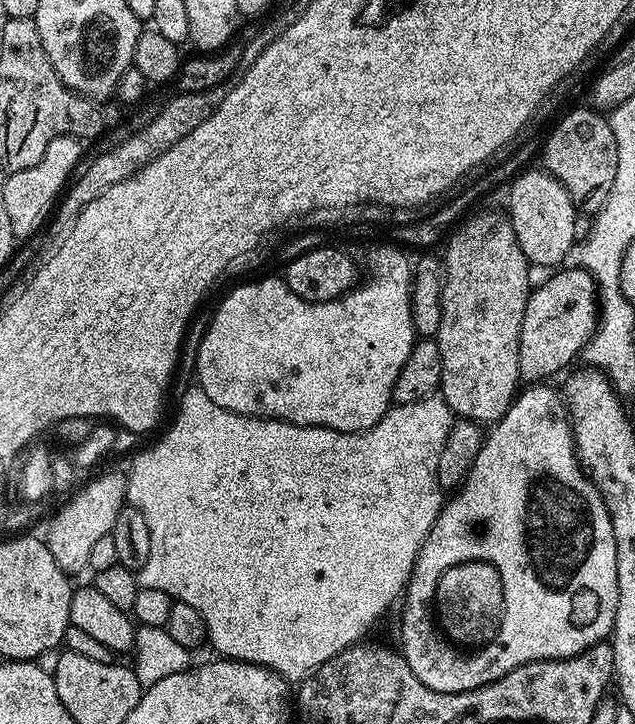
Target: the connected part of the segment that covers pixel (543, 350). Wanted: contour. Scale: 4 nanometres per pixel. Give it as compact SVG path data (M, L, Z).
M567 267L555 271L527 298L519 338L519 376L523 383L541 383L583 353L599 327L599 288L588 271Z

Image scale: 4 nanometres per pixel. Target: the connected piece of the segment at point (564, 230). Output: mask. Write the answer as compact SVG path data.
M521 171L515 177L516 185L508 196L506 215L514 226L518 246L522 246L522 254L526 254L529 264L541 264L547 268L563 265L578 240L574 234L578 210L570 194L566 194L566 186L559 184L550 173L528 171Z

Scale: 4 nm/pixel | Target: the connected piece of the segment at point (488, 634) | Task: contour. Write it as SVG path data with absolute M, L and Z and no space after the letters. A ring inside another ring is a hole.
M480 560L460 563L442 574L434 601L436 620L441 633L455 645L477 648L495 638L504 613L504 591L500 571Z

